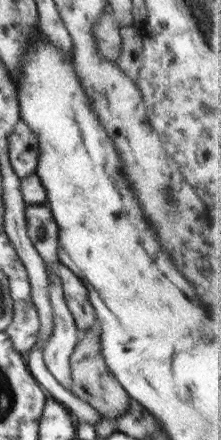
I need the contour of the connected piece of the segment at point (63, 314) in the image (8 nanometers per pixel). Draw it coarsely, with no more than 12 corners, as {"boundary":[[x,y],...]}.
{"boundary":[[46,262],[53,332],[42,349],[49,373],[71,385],[78,330],[56,265]]}

